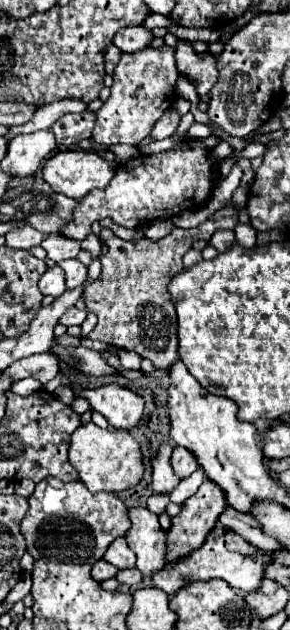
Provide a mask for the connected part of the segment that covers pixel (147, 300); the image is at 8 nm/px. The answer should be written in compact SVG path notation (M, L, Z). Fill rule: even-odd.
M230 201L230 203L226 203L226 207L222 207L214 215L210 215L198 227L192 227L192 229L172 229L172 233L166 235L160 241L150 241L150 239L142 237L142 239L138 239L138 243L132 245L132 243L126 243L126 241L110 235L108 229L102 229L102 239L108 243L108 253L100 257L102 273L100 273L100 279L96 283L88 285L88 289L82 295L84 301L86 301L86 309L96 313L96 317L98 317L98 325L90 333L90 339L98 339L98 341L110 343L110 345L114 345L118 349L134 351L140 357L150 359L154 363L154 367L160 369L160 371L170 369L170 365L178 359L178 339L176 339L176 309L174 309L172 297L170 297L166 287L172 281L172 277L178 275L184 269L182 257L190 251L194 241L198 241L202 237L208 237L208 241L210 241L214 231L218 231L218 229L232 229L236 223L238 223L238 209Z

